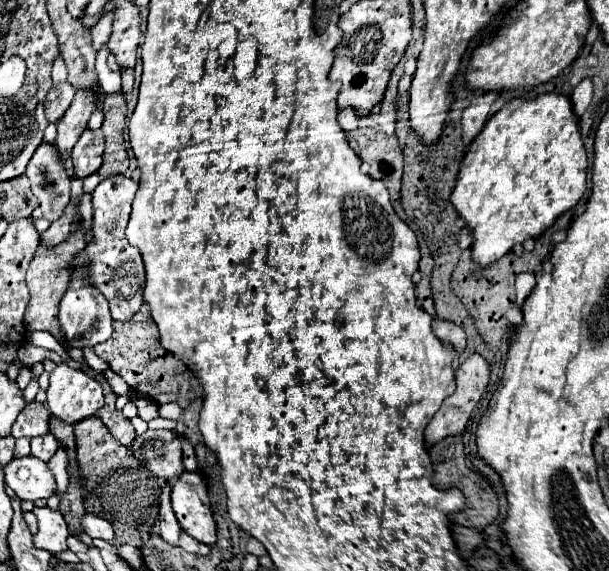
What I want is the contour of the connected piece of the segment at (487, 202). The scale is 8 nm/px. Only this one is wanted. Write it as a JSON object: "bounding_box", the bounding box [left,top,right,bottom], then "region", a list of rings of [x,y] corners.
{"bounding_box":[451,94,587,268],"region":[[[543,94],[535,100],[509,100],[497,114],[491,116],[479,136],[471,142],[451,194],[453,208],[473,234],[473,262],[487,268],[511,252],[515,244],[523,244],[527,238],[539,238],[547,228],[551,228],[561,214],[577,206],[583,198],[587,190],[587,166],[587,152],[567,96]]]}

